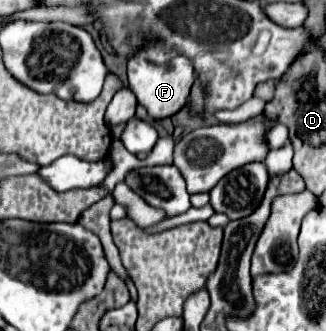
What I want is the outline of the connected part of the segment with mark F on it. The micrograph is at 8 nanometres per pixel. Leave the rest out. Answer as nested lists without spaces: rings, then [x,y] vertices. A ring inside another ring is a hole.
[[[142,56],[128,60],[130,90],[138,98],[138,104],[142,104],[146,108],[146,112],[152,120],[162,120],[162,118],[168,118],[168,116],[174,116],[176,112],[180,112],[184,108],[184,104],[188,102],[188,94],[194,84],[194,78],[196,78],[194,68],[192,68],[190,60],[186,60],[184,56],[176,56],[174,62],[168,64],[168,68],[154,66],[154,64],[146,62]]]

